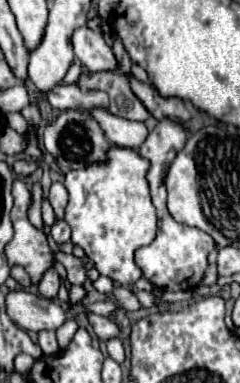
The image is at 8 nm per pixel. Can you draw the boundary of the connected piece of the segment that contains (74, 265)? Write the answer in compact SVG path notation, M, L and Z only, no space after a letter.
M54 251L53 256L59 262L62 262L64 268L66 268L66 278L70 284L76 284L76 286L82 286L84 280L86 280L86 268L84 268L84 262L78 260L76 256L72 254L65 254L61 251Z

